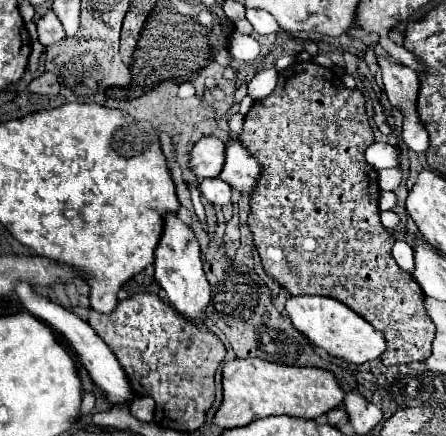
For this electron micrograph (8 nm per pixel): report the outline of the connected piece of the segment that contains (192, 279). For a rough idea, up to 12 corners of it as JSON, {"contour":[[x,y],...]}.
{"contour":[[166,216],[154,278],[188,322],[204,326],[210,284],[194,232]]}

